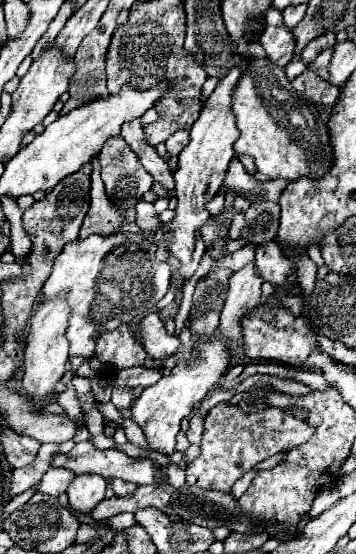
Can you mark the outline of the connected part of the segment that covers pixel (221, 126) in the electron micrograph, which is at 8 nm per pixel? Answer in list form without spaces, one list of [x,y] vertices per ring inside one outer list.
[[[234,67],[230,69],[216,85],[212,95],[208,97],[206,105],[200,111],[200,117],[194,121],[194,127],[190,131],[190,143],[180,153],[180,167],[174,173],[176,179],[176,217],[170,223],[164,223],[164,231],[158,231],[154,235],[154,243],[158,245],[158,259],[166,261],[170,255],[180,261],[178,273],[182,277],[192,277],[198,269],[198,263],[206,251],[202,239],[196,239],[196,231],[206,223],[210,217],[208,211],[204,211],[204,205],[214,197],[214,193],[220,189],[220,181],[224,181],[224,173],[228,169],[230,159],[234,157],[234,141],[238,139],[236,129],[236,117],[232,113],[232,93],[242,75],[242,69]]]

